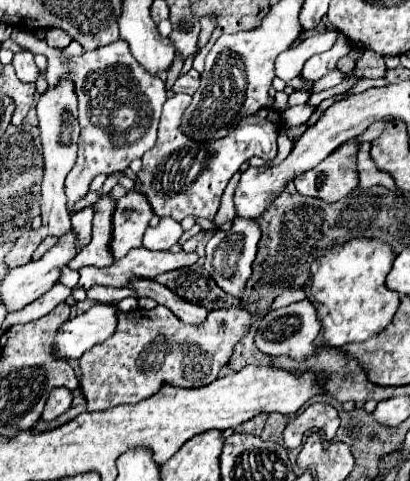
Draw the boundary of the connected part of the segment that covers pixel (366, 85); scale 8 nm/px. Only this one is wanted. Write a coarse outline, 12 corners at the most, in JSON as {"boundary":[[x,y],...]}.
{"boundary":[[385,78],[362,79],[346,93],[359,94],[373,87],[389,85]]}

